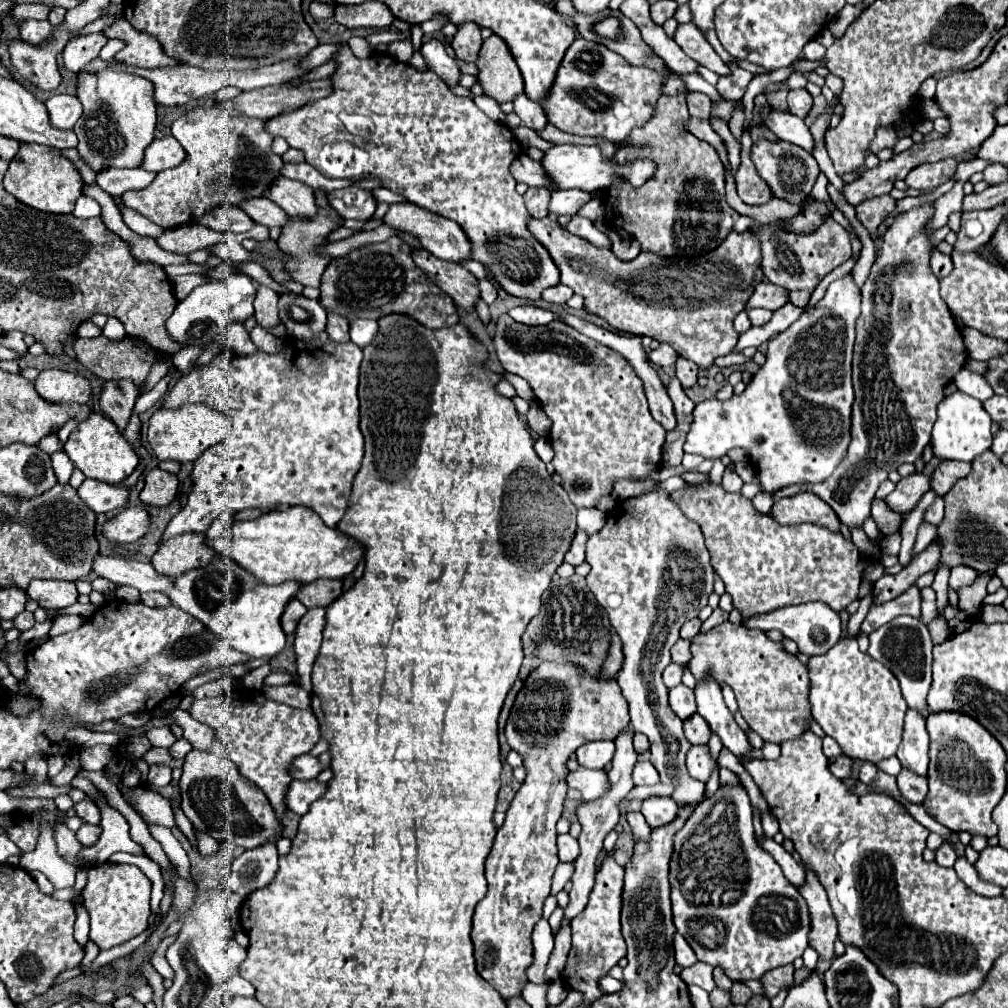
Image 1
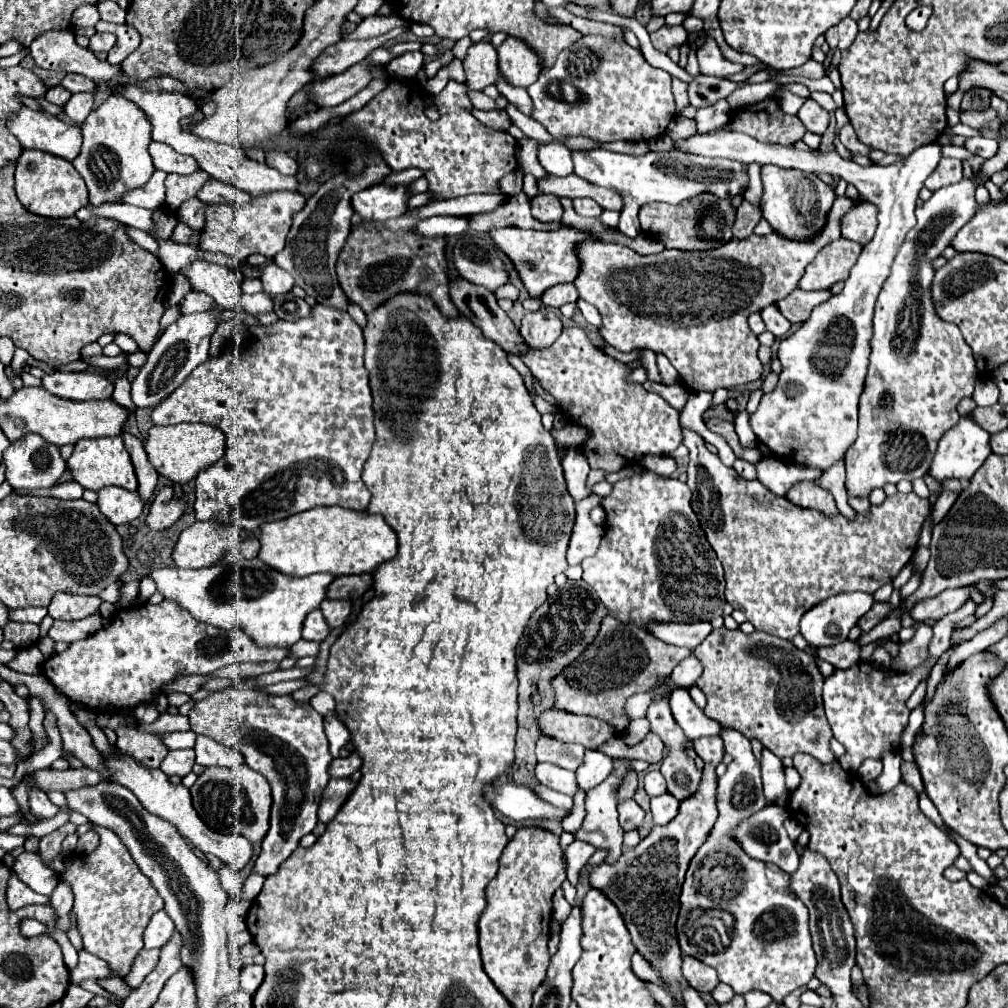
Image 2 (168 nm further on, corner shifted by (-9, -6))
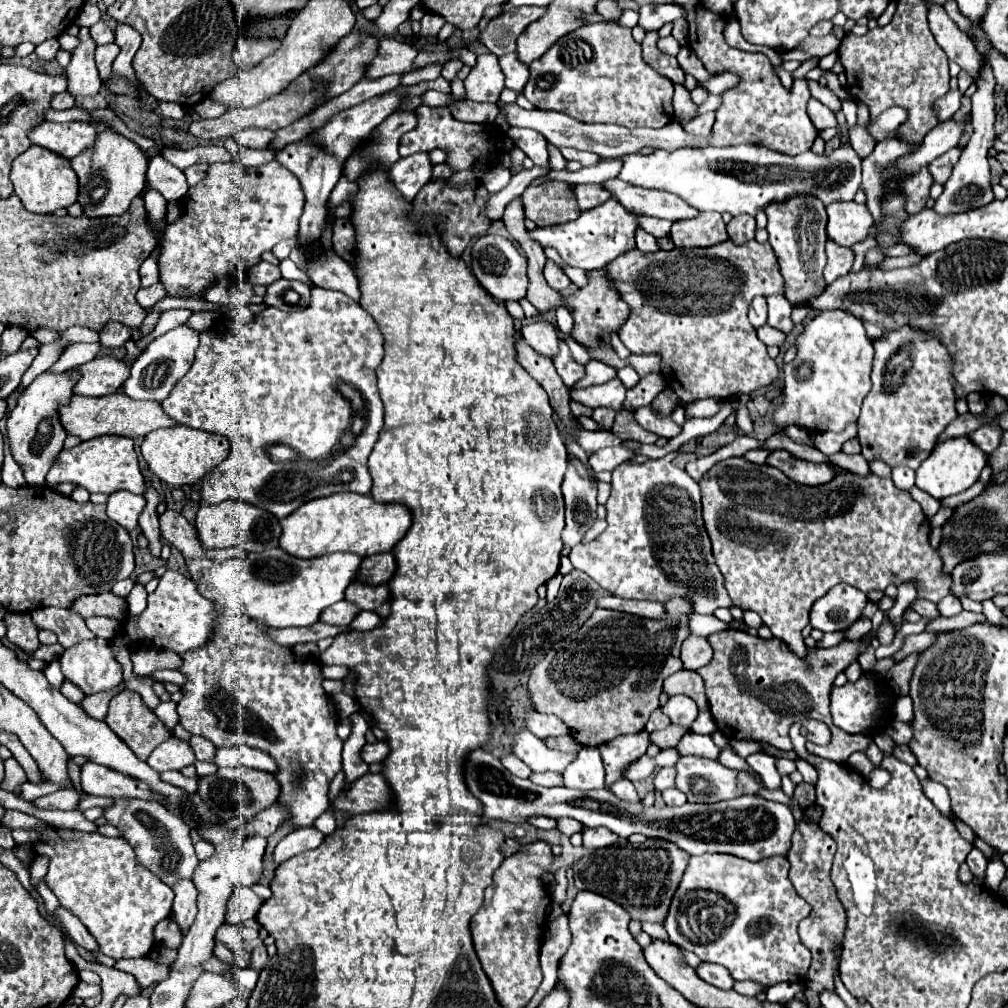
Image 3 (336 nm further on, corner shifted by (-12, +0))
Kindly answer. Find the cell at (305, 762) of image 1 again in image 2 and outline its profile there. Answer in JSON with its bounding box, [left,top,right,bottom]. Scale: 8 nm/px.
[331,753,361,777]

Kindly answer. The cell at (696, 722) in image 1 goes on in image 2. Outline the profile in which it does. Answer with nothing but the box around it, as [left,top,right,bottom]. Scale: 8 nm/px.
[589,735,725,1005]

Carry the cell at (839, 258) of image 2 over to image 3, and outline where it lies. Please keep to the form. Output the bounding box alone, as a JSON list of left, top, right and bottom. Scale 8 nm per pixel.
[824,239,854,283]

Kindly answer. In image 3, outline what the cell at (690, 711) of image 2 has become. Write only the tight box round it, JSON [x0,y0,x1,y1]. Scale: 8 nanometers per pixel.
[662,695,698,729]

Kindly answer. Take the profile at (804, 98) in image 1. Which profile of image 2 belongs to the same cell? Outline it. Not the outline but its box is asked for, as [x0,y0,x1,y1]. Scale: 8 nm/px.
[799,99,829,135]

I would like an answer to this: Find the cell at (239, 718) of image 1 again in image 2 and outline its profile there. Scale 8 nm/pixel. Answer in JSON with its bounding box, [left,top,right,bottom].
[189,677,333,875]

